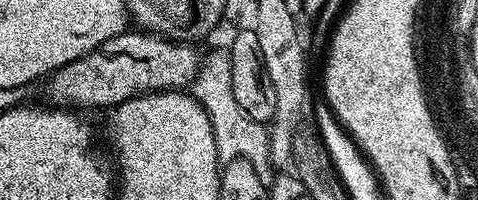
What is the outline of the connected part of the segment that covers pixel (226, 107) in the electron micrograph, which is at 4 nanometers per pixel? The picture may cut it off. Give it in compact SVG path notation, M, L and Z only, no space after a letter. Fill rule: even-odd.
M227 48L216 49L209 57L205 56L201 60L196 78L192 80L190 92L208 116L216 144L216 154L219 155L221 162L246 159L257 167L269 164L269 126L258 119L250 119L250 115L242 111L238 99L234 99L234 75L230 71L230 55Z

